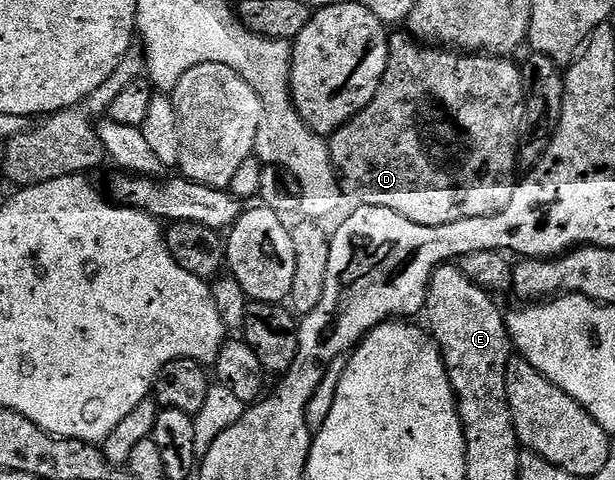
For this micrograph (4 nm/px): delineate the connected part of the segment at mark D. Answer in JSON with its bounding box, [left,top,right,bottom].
[329,34,527,225]

